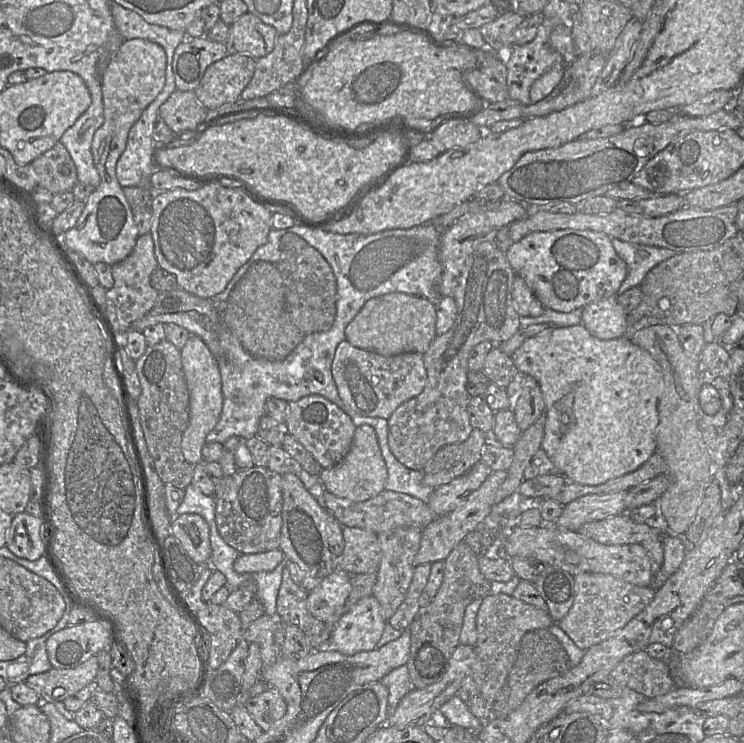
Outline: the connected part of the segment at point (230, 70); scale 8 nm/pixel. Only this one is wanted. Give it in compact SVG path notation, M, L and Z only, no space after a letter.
M229 49L227 56L207 67L194 93L208 110L218 108L225 103L237 101L253 76L255 61L256 59L249 54L238 53Z

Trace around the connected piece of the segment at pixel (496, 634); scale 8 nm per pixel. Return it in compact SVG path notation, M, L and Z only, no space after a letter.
M506 594L484 597L476 618L477 641L475 660L457 695L482 725L496 719L493 711L495 697L504 685L514 664L521 639L529 631L547 629L554 624L548 614L532 605Z

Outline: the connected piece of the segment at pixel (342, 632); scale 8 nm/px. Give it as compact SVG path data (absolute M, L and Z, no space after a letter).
M374 595L359 600L337 620L330 635L330 648L351 656L377 647L386 625Z

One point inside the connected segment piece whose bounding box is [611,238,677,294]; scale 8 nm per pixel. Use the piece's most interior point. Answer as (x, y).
(639, 259)

